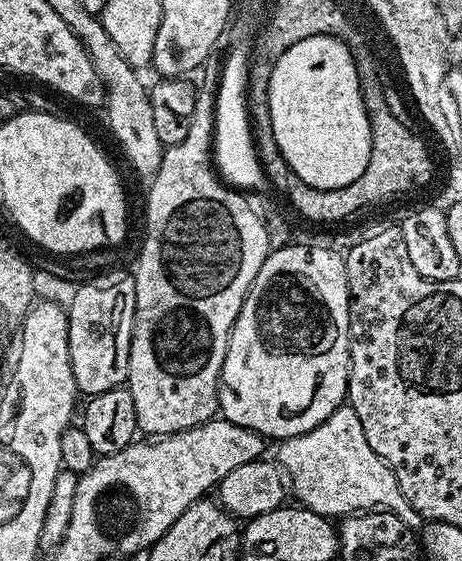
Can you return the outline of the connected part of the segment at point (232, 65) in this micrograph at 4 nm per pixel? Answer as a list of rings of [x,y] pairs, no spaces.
[[[228,59],[224,63],[224,72],[220,75],[220,88],[216,91],[216,124],[212,134],[212,158],[217,175],[230,187],[241,193],[269,190],[270,184],[260,164],[260,155],[256,151],[256,140],[252,138],[250,104],[246,94],[246,83],[242,76],[246,63],[240,59]]]

